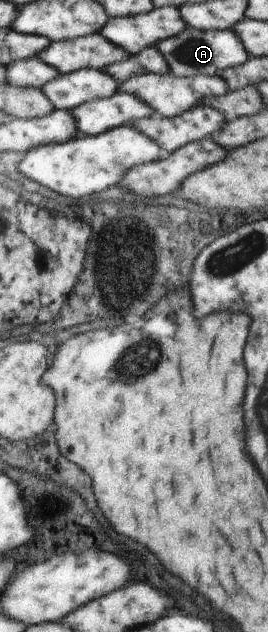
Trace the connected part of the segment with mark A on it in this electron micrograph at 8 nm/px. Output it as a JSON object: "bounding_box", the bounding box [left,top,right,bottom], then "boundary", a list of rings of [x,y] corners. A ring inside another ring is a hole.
{"bounding_box":[156,26,250,78],"boundary":[[[187,26],[185,31],[172,38],[162,40],[156,47],[168,62],[169,72],[181,77],[204,75],[220,78],[226,68],[242,66],[250,58],[233,30],[203,31]]]}

